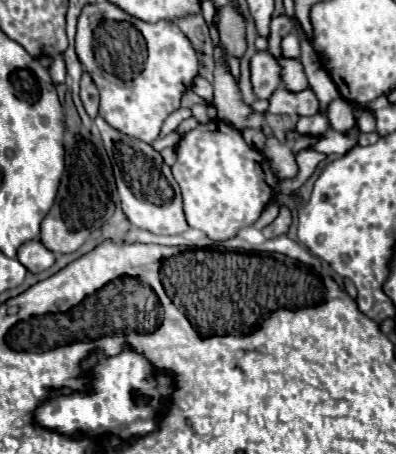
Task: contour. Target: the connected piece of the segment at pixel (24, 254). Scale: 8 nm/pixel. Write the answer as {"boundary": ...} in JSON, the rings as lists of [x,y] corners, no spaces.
{"boundary":[[[31,240],[31,242],[25,242],[19,252],[17,252],[17,260],[29,268],[29,272],[43,272],[47,268],[53,266],[55,262],[55,252],[47,250],[43,246],[41,240]]]}

